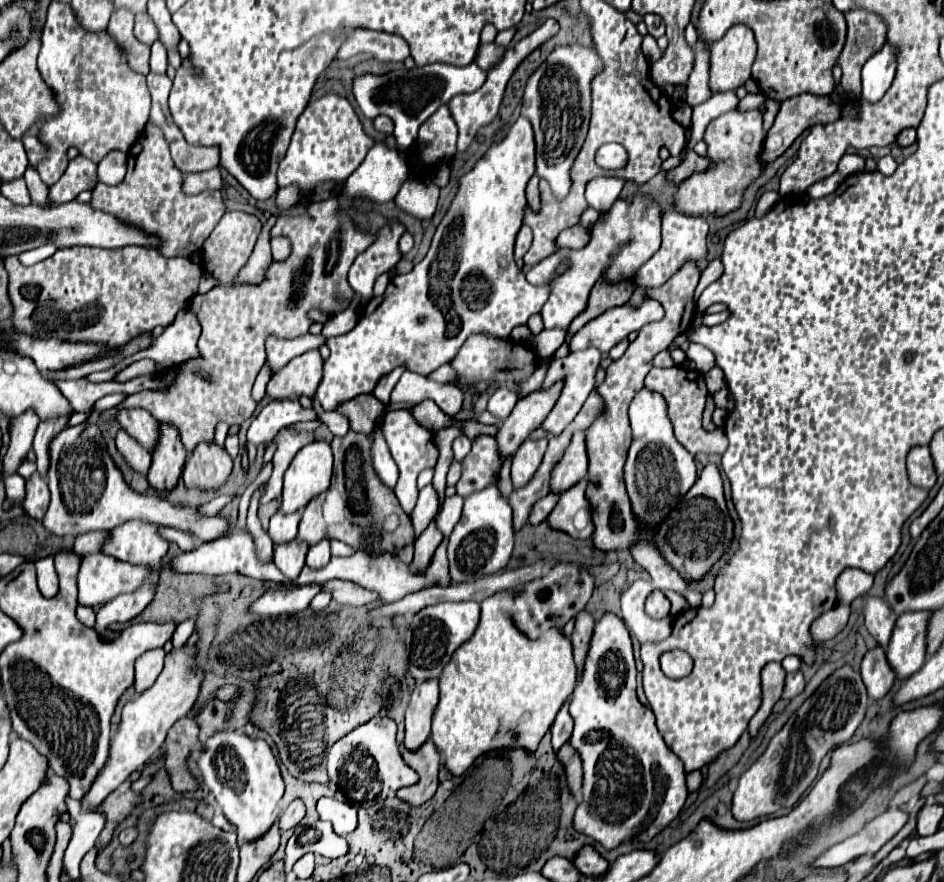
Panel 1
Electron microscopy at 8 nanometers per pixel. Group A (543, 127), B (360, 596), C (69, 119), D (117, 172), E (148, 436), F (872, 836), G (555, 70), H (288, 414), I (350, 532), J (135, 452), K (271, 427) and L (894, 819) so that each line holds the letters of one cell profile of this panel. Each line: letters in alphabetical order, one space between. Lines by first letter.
A G
B
C
D
E
F L
H K
I
J

